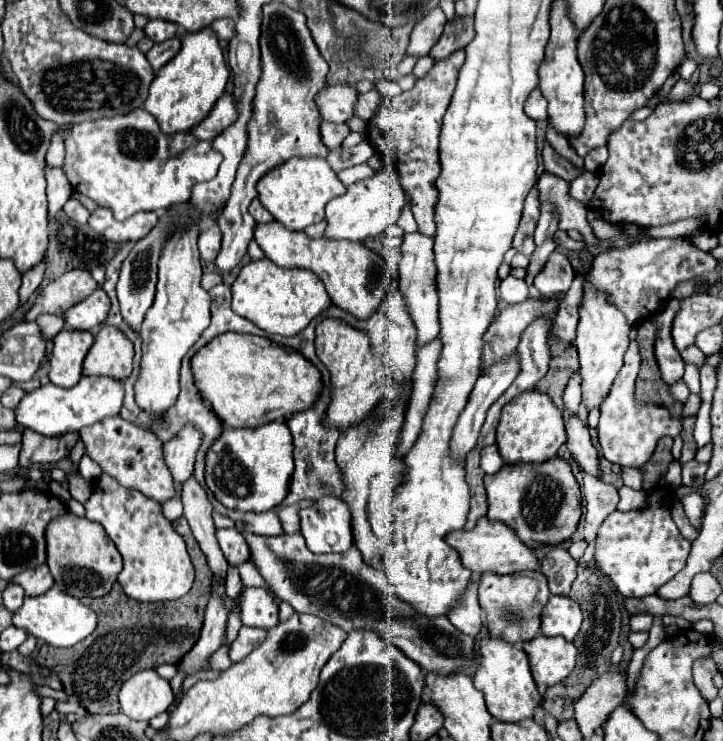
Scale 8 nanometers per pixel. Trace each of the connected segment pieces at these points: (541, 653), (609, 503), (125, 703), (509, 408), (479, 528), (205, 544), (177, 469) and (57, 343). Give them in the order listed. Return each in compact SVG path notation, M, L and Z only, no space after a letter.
M538 635L522 645L530 657L536 685L554 685L566 679L576 665L576 647L564 637Z
M584 473L584 499L586 499L586 519L584 519L584 535L590 541L583 556L578 559L579 564L589 564L594 555L596 531L604 517L608 517L612 511L616 511L618 505L618 493L612 485L606 485L602 481L596 481L592 475Z
M144 669L122 685L118 699L124 715L134 721L150 721L172 705L174 695L166 679L154 669Z
M538 391L522 393L504 405L498 423L496 443L504 463L542 463L556 457L558 449L566 443L566 431L560 409L554 407L548 395Z
M482 517L474 529L470 531L452 531L446 537L448 545L454 547L460 555L460 561L466 569L472 573L496 573L496 575L508 575L508 573L518 573L518 571L534 571L538 569L538 561L532 549L528 549L510 527L504 527L502 523L488 521Z
M190 477L182 485L182 503L184 503L184 517L190 523L190 529L204 551L208 565L214 575L224 575L228 563L220 553L218 541L214 537L214 521L212 521L212 503L208 501L208 491L202 487L194 477Z
M184 425L174 439L164 443L164 459L176 483L184 483L194 473L196 453L204 435L194 425Z
M62 329L54 339L54 355L50 359L50 381L60 387L74 387L82 377L82 361L94 343L92 331Z

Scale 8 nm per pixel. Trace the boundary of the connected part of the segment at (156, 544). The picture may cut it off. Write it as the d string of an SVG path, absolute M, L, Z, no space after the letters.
M104 473L96 481L94 493L84 507L86 517L104 527L124 559L124 569L118 575L118 583L128 597L136 601L168 601L180 599L192 589L194 565L186 553L182 537L162 515L160 503L144 497L136 489L122 487L116 479Z

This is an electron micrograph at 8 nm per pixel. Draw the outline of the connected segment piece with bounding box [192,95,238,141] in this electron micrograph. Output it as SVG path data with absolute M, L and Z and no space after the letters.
M222 95L216 105L212 107L212 113L208 113L206 121L200 121L200 125L196 125L196 129L192 129L192 135L196 135L198 139L206 139L212 141L216 135L222 133L222 129L226 129L228 125L232 125L236 121L236 105L234 105L234 97L232 95Z

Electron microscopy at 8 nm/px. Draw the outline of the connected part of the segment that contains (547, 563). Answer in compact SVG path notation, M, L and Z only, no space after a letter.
M554 547L542 561L540 571L546 575L552 595L568 595L570 585L576 579L576 561L562 547Z

